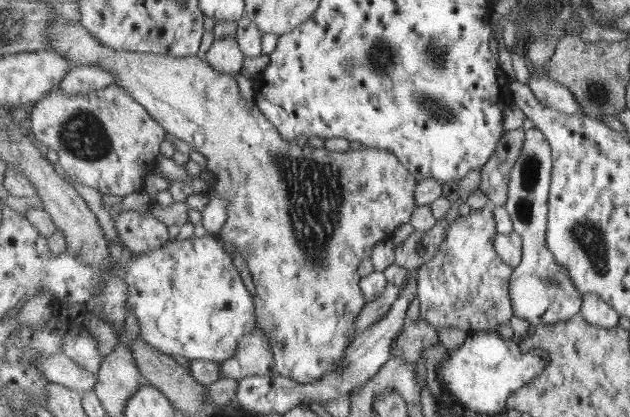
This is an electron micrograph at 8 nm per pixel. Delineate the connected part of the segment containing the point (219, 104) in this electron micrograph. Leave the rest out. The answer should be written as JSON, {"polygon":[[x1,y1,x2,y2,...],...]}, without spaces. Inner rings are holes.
{"polygon":[[58,17,52,20,52,26,48,31,48,36,52,40,52,46,49,50,59,52,65,56,74,67,84,66,85,64,95,64,96,66,105,67,116,76,118,86,123,87,128,91,129,95,133,96,137,102,140,102,153,115,158,123,168,132,169,138,185,141,188,146,201,153,206,159,206,169,213,174,215,180,214,191,209,188,209,196,217,196,227,198,229,200,229,219,225,223,224,228,220,230,218,238,222,242,229,242,233,244,237,251,239,251,247,260,253,280,257,288,257,294,254,298,256,304,256,314,258,316,257,327,265,332,265,336,269,338,273,348,273,356,281,375,287,378,296,380,301,383,313,383,323,379,327,373,335,373,337,367,341,367,341,361,345,360,345,353,349,350,349,345,353,344,353,339,357,336,357,319,361,316,361,311,367,305,364,291,360,287,359,266,365,258,373,256,373,248,381,242,381,240,391,239,394,232,403,223,410,223,412,221,413,213,417,208,415,204,415,187,417,187,418,180,414,174,400,162,395,154,385,149,375,149,366,147,359,150,359,152,331,152,327,148,315,148,309,150,307,156,307,178,305,178,305,152,303,148,297,146,293,142,287,141,283,138,280,130,277,129,273,122,265,116,264,111,257,102,243,100,241,96,241,88,239,82,233,78,232,73,223,73,215,70,211,64,206,60,201,60,195,55,187,57,171,57,168,55,161,55,156,53,137,53,130,51,114,50,102,46,81,23,66,24,66,19]]}

